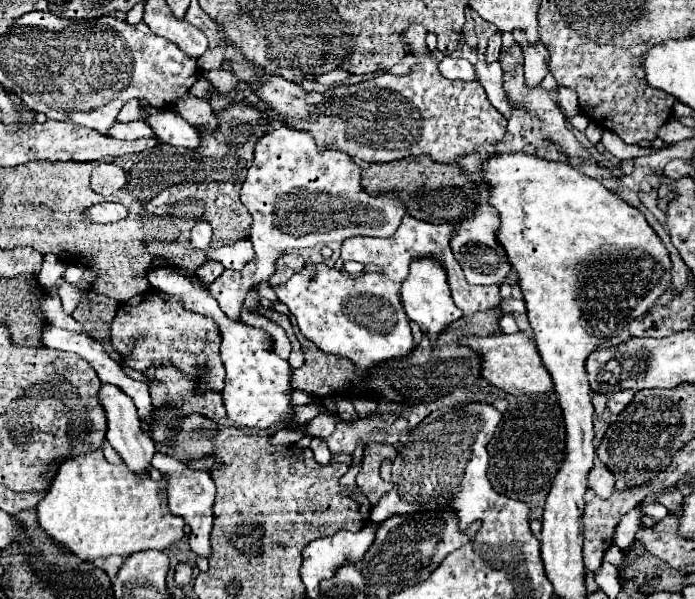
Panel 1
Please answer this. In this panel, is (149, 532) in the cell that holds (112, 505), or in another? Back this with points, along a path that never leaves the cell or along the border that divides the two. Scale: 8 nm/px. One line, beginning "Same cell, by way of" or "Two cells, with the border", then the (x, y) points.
Same cell, by way of (114, 514), (121, 525)

